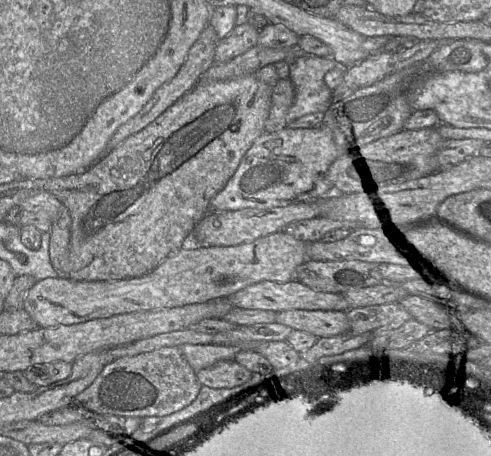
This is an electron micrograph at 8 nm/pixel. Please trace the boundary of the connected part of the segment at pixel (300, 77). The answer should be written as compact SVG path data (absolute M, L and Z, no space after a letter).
M300 55L290 61L289 79L295 88L287 124L308 114L323 114L333 103L333 92L324 82L327 72L337 66L332 57Z

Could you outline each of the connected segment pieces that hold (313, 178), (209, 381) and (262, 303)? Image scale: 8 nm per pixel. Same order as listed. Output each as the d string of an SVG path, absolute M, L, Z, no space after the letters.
M319 125L313 129L285 127L276 133L261 134L242 157L236 171L225 187L211 200L211 211L230 211L244 208L268 209L304 201L316 201L331 194L327 170L339 157L331 131Z
M222 360L196 373L200 384L210 388L233 388L251 378L252 372L233 360Z
M297 279L287 282L260 281L251 284L228 297L234 307L279 312L283 310L347 311L348 301L342 294L316 291Z

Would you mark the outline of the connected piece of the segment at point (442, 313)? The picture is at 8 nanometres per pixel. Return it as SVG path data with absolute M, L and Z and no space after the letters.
M406 295L399 303L409 312L412 319L429 326L431 331L454 329L466 333L458 319L458 313L441 304L415 295Z

